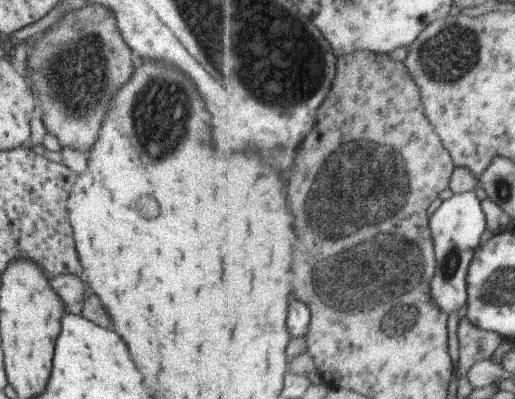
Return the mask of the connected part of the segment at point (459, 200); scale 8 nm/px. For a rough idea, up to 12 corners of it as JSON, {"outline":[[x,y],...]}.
{"outline":[[474,191],[431,216],[432,294],[446,314],[468,305],[472,262],[489,230]]}

